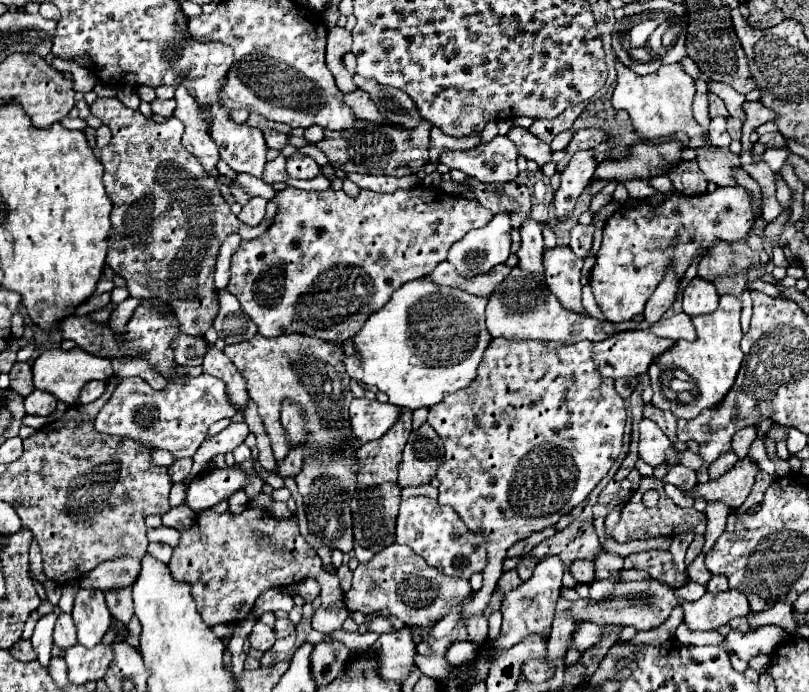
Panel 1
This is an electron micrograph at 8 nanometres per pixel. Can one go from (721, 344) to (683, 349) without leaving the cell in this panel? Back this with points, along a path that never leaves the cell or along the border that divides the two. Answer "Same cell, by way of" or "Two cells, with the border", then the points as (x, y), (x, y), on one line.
Same cell, by way of (701, 350)

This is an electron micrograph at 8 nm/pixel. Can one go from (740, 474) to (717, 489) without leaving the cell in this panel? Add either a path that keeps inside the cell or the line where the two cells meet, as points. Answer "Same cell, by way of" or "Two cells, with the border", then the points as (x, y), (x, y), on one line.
Same cell, by way of (728, 482)

